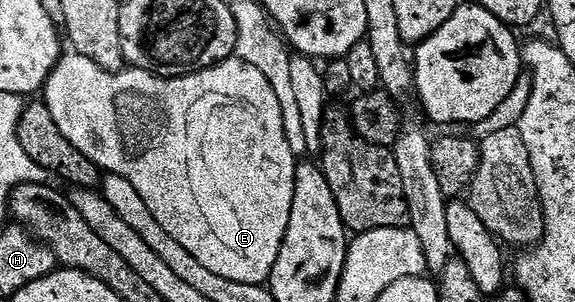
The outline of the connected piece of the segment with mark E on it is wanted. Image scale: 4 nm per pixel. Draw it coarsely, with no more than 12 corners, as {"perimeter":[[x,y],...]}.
{"perimeter":[[69,51],[58,130],[210,274],[264,286],[298,158],[262,70]]}

